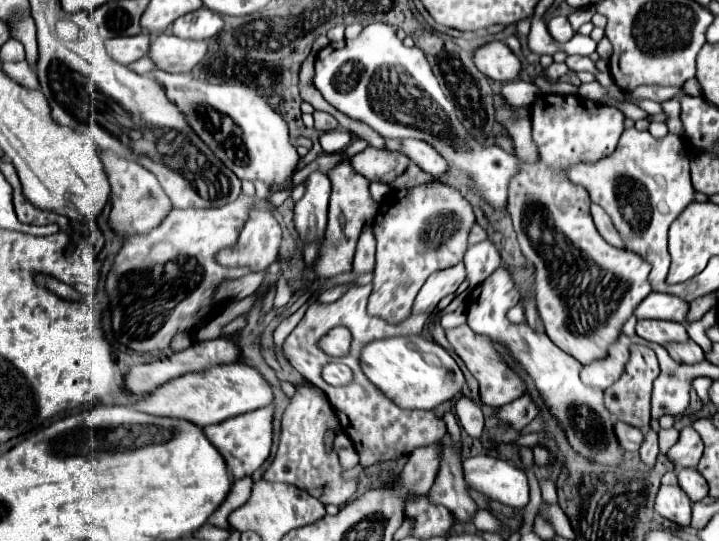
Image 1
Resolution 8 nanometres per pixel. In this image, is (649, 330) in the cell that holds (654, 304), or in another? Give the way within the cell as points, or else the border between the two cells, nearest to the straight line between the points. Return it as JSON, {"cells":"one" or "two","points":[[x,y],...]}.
{"cells":"two","points":[[638,320],[669,320],[684,323]]}

